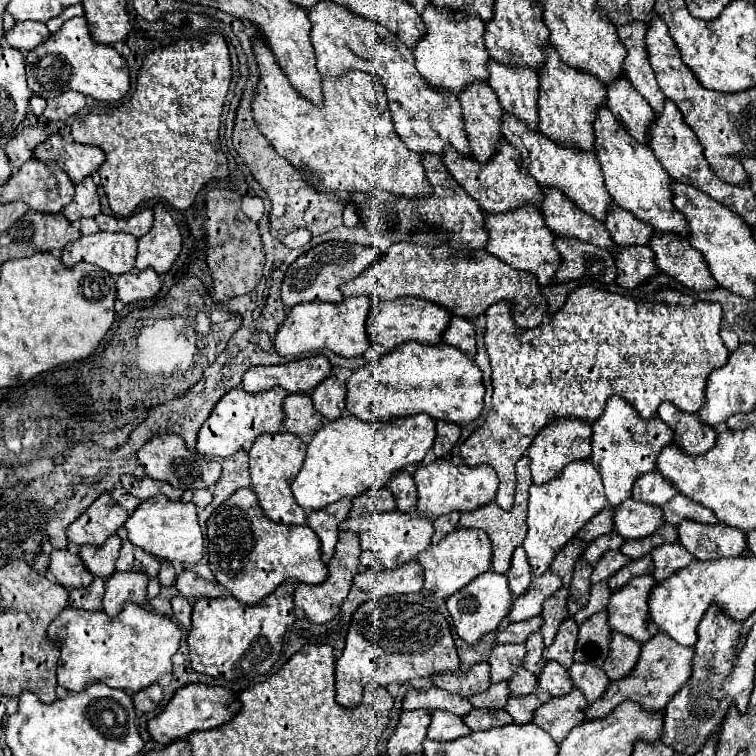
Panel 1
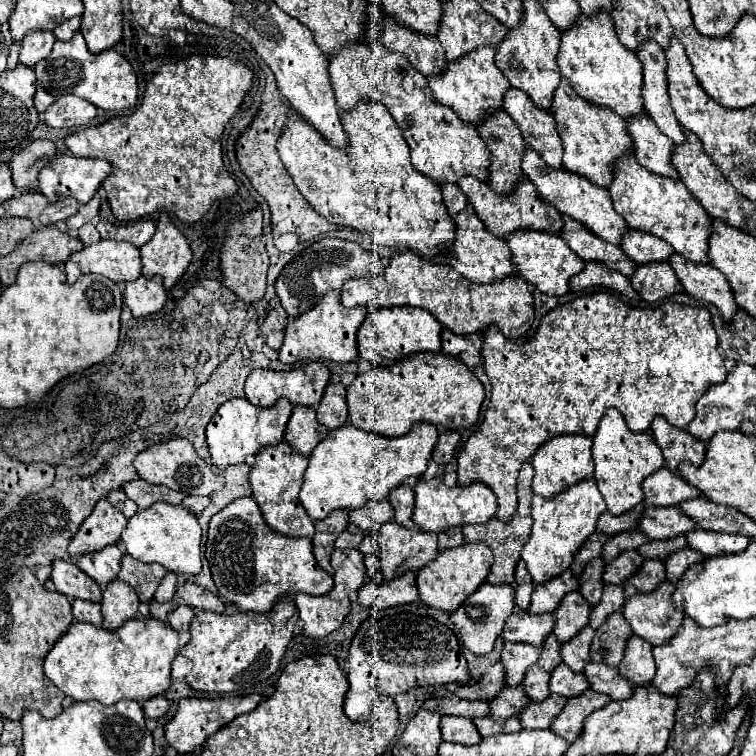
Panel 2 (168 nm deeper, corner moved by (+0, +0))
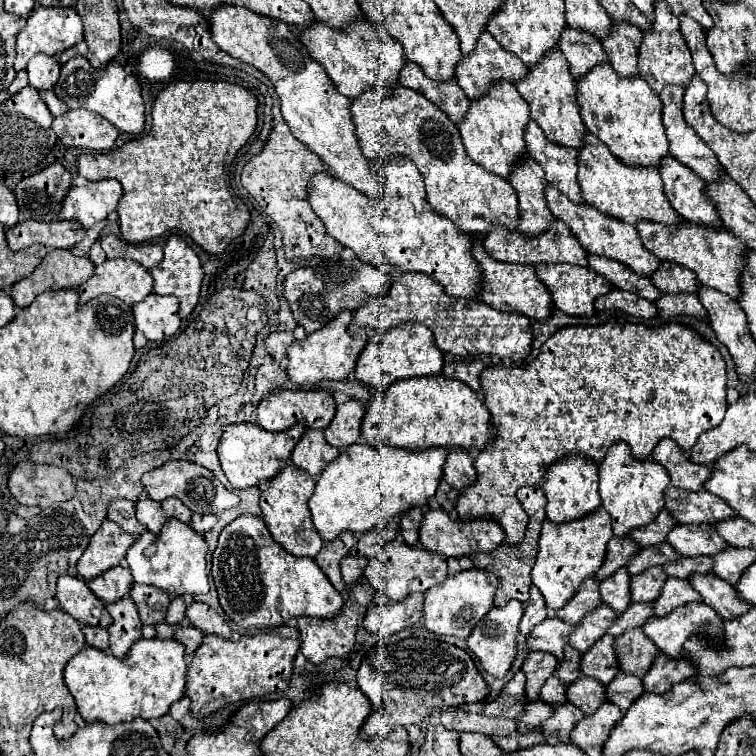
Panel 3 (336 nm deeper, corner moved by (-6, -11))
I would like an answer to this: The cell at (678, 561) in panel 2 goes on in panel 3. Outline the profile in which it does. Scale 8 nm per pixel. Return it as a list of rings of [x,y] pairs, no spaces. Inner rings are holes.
[[[712,572],[692,574],[690,584],[702,596],[702,600],[710,608],[714,608],[718,612],[718,616],[722,616],[722,618],[734,618],[734,616],[750,610],[750,608],[746,608],[746,604],[742,604],[742,600],[738,600],[738,596],[734,596],[732,584],[728,584],[726,580],[722,580],[720,576],[716,576]]]

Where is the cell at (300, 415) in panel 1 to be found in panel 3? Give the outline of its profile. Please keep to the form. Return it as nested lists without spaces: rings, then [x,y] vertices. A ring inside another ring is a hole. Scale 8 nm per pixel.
[[[306,430],[292,452],[292,462],[318,478],[326,464],[330,464],[338,454],[340,450],[330,446],[320,430]]]

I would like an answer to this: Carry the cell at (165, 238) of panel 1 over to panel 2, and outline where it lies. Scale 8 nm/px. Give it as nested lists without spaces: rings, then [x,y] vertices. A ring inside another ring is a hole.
[[[166,213],[160,215],[154,237],[140,247],[140,253],[144,265],[142,275],[160,275],[166,289],[172,289],[182,279],[192,261],[192,251],[186,237],[176,229]]]

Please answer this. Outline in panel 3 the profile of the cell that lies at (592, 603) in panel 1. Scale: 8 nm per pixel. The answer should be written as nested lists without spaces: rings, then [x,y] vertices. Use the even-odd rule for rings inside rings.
[[[632,602],[632,604],[614,620],[614,624],[608,628],[608,634],[620,636],[620,634],[626,632],[628,628],[638,628],[638,626],[642,626],[642,620],[644,620],[646,616],[654,616],[654,612],[650,612],[650,604],[648,604],[648,602]]]

